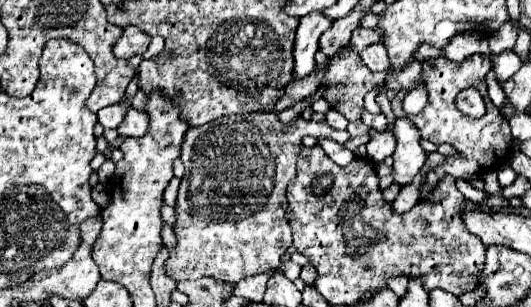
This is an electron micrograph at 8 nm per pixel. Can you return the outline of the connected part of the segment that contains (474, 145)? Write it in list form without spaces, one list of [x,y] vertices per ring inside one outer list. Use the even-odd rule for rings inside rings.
[[[472,54],[468,56],[464,62],[452,62],[448,58],[428,58],[422,62],[422,80],[424,84],[428,86],[428,104],[424,106],[424,110],[416,116],[408,116],[402,108],[402,100],[404,100],[404,94],[396,94],[396,98],[392,100],[392,110],[398,118],[408,118],[416,124],[416,128],[422,132],[422,138],[434,142],[434,144],[442,144],[442,142],[448,142],[452,144],[454,148],[458,148],[464,158],[446,158],[446,162],[432,170],[428,176],[426,176],[426,182],[422,186],[422,198],[426,198],[432,188],[436,186],[436,182],[446,176],[446,174],[452,174],[454,178],[464,178],[468,180],[472,174],[478,174],[478,172],[492,172],[496,168],[500,168],[504,162],[506,162],[506,156],[514,144],[512,140],[512,134],[510,134],[510,124],[504,116],[500,116],[498,108],[492,104],[492,100],[488,98],[488,86],[484,82],[486,78],[486,72],[492,68],[492,62],[486,54]],[[466,86],[474,86],[480,90],[482,98],[486,100],[486,114],[478,120],[474,118],[466,118],[464,114],[460,114],[454,106],[454,98],[456,94],[466,88]]]

